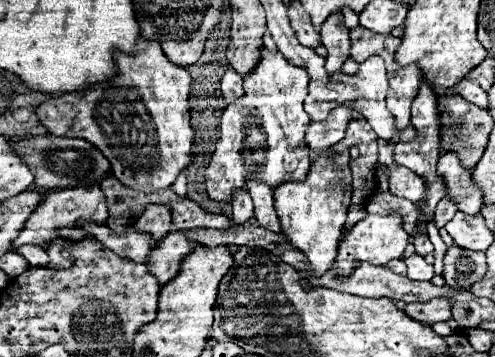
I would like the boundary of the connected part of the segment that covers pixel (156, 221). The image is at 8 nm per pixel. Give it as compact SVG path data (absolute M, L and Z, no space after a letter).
M151 204L143 212L143 216L133 224L133 228L139 232L149 232L153 238L151 246L155 246L171 232L171 212L167 212L167 208L163 206Z

